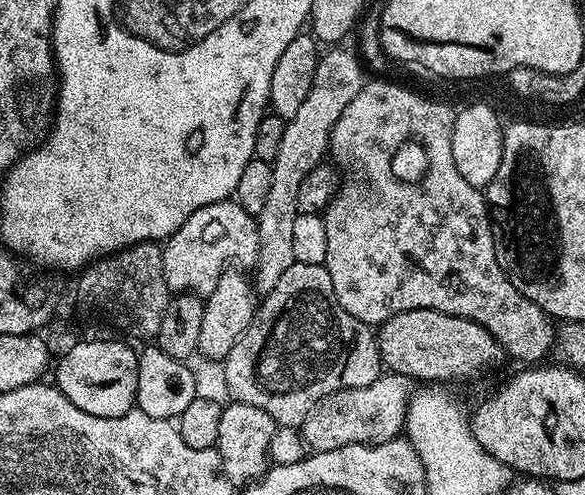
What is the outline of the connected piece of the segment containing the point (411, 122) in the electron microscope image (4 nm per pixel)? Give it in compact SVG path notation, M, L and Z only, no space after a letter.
M371 81L364 84L363 89L341 111L341 119L331 132L331 143L329 146L329 157L333 162L341 180L335 190L335 198L329 202L325 212L322 214L325 223L325 259L323 264L329 271L329 279L333 279L333 291L337 295L337 303L353 319L363 321L372 327L378 327L393 315L401 311L413 311L414 309L432 309L433 311L445 311L449 315L457 315L469 319L473 323L481 323L503 348L508 358L516 357L519 363L539 363L543 356L554 350L557 336L557 325L552 318L548 317L546 311L537 307L533 299L525 299L517 287L505 275L505 271L497 263L495 258L495 236L491 230L491 215L487 198L483 189L473 187L473 183L465 183L461 171L457 171L457 163L453 163L453 123L455 122L456 110L450 109L443 101L434 101L431 97L422 97L403 85L394 85L391 81Z

